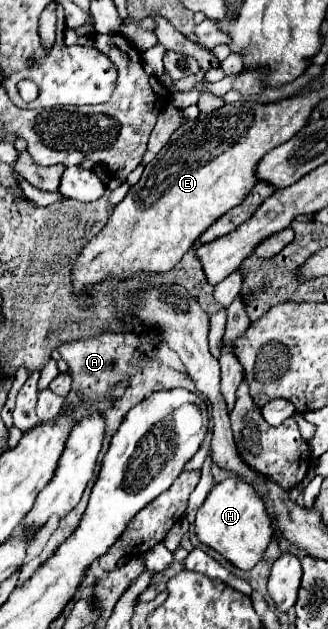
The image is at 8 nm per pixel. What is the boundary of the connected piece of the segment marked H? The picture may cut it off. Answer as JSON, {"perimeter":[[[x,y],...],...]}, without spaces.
{"perimeter":[[[238,479],[222,481],[210,491],[204,505],[198,509],[194,527],[202,545],[218,551],[226,561],[242,571],[250,571],[264,557],[264,551],[274,533],[262,499],[248,483]]]}

